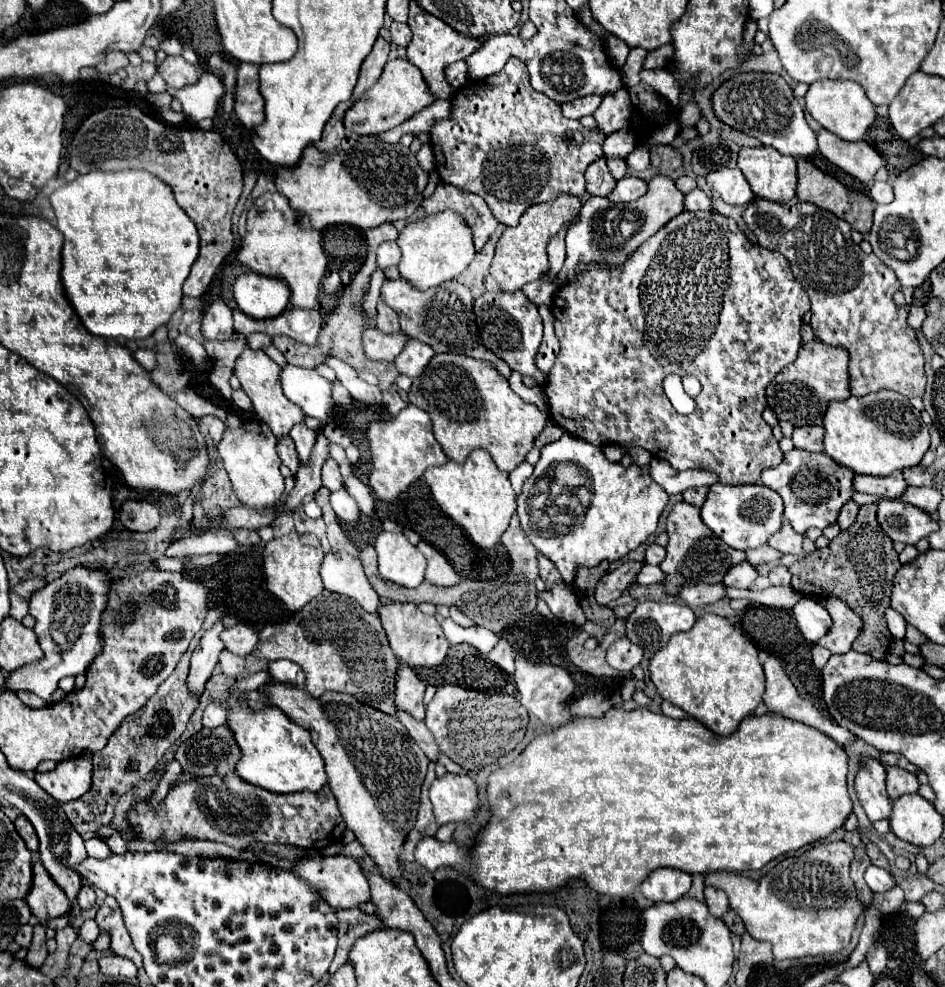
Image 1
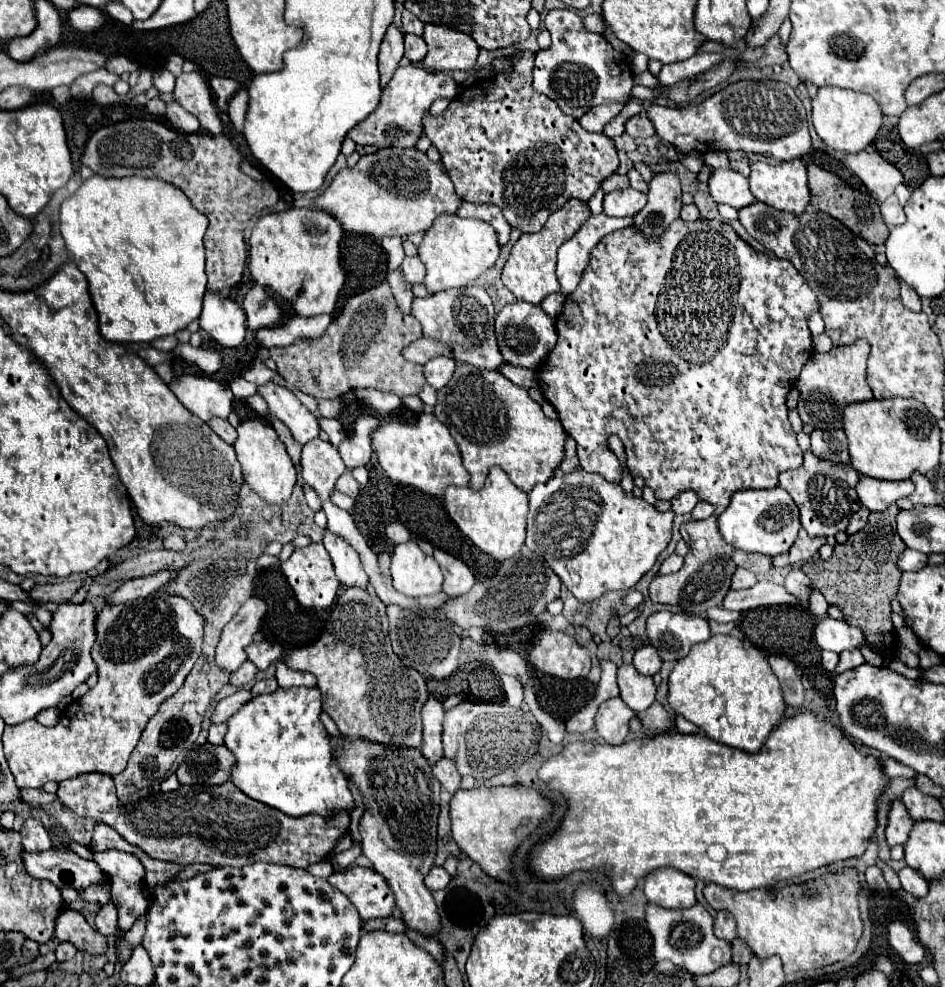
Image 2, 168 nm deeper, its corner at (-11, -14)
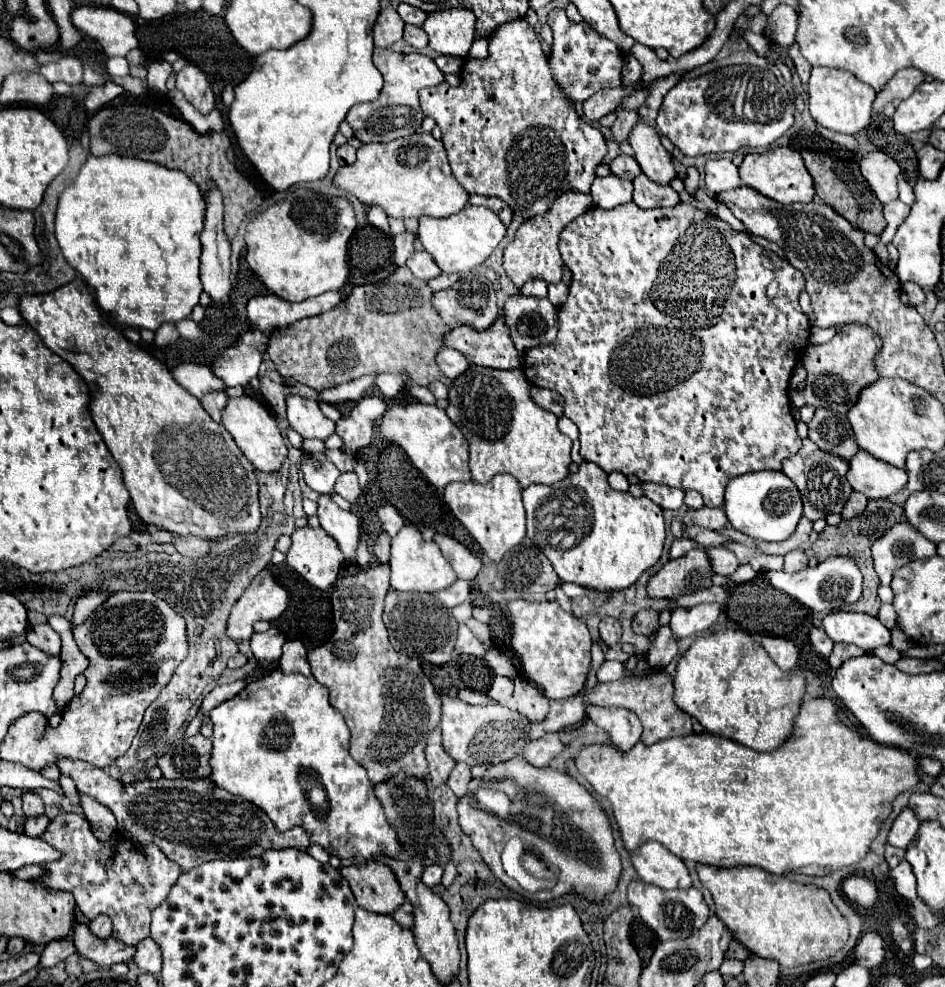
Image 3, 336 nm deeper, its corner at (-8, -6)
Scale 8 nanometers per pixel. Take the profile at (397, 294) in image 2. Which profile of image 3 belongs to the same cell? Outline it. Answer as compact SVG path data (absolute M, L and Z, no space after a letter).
M406 230L406 232L398 234L398 236L394 236L394 248L396 248L394 262L396 262L396 266L404 266L404 262L416 252L416 248L414 248L416 236L418 234L412 232L412 230Z

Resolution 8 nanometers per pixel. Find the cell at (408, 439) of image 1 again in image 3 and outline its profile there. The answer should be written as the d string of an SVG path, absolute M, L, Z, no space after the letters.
M398 404L386 410L380 432L386 442L400 446L412 464L438 488L444 490L450 482L470 482L468 442L460 428L448 418L446 410L430 404Z

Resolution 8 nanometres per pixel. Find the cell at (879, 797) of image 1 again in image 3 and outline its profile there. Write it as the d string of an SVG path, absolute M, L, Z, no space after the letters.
M908 808L894 820L892 830L888 834L888 842L896 848L906 850L908 844L916 838L916 832L920 828L920 820L914 816L914 812L910 812Z

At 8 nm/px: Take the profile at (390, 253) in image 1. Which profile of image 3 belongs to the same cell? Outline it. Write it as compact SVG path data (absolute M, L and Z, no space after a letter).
M420 250L416 254L412 254L412 258L408 258L406 266L412 270L412 274L420 280L430 280L430 278L436 278L442 274L442 270L436 266L434 258L426 252L426 250Z

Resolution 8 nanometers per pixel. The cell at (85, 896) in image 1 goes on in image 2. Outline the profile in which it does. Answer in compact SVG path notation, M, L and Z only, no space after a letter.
M107 902L105 906L99 908L99 912L95 916L95 928L103 936L109 936L109 934L117 932L117 910L111 902Z

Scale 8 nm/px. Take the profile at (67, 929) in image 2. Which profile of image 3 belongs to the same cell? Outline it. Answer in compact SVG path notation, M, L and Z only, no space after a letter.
M80 922L74 926L72 942L76 944L80 956L96 962L102 968L110 968L112 964L118 964L118 962L130 962L136 954L134 946L126 946L116 938L100 940L88 930L86 924L80 924Z

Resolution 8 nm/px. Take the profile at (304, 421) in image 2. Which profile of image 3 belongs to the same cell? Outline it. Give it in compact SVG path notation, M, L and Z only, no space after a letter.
M290 396L286 404L288 404L288 422L302 438L326 440L328 436L334 434L334 422L322 414L316 400Z

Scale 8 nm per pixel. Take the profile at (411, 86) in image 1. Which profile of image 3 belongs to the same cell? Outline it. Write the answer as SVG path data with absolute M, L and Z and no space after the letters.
M392 48L374 50L372 62L384 76L384 88L374 102L356 104L346 114L346 122L350 124L354 138L358 138L362 144L370 144L390 142L418 132L418 90L422 90L424 86L436 86L444 82L444 74L438 70L432 58L416 52L400 54Z

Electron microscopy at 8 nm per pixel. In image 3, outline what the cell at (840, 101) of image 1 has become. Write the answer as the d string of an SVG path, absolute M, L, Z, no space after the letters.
M816 66L812 68L810 80L808 80L808 106L810 106L810 114L812 118L834 130L834 132L842 132L842 134L856 134L858 130L866 128L870 124L870 114L872 114L872 100L876 98L876 92L856 80L852 74L848 74L846 70L836 70L836 68L824 68L824 66Z

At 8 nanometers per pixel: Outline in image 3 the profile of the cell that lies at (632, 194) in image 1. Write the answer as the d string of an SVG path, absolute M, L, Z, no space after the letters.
M608 174L604 178L596 176L590 194L594 198L594 206L616 208L632 200L632 182L616 174Z

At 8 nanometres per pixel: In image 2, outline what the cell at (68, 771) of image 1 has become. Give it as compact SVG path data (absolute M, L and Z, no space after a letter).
M81 774L71 780L59 782L57 796L63 806L73 810L77 816L93 818L97 822L105 822L111 828L115 828L129 844L139 846L143 852L147 852L151 858L157 860L169 860L179 862L183 866L193 862L205 862L213 866L249 866L255 862L267 862L267 864L283 864L291 868L307 868L313 862L323 862L331 856L337 840L349 832L351 816L349 812L337 812L329 818L307 814L299 818L291 818L279 810L271 810L271 806L263 806L263 802L255 802L247 798L233 782L225 782L221 786L181 786L175 792L169 794L153 794L145 798L145 802L137 802L137 806L131 808L131 812L119 808L119 800L115 796L115 786L111 776L107 774Z

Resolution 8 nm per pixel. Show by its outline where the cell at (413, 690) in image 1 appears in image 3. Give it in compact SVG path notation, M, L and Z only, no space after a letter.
M436 728L430 738L428 738L428 746L426 746L426 760L430 764L430 776L432 776L432 786L442 786L448 780L448 774L452 772L452 768L456 766L456 762L444 752L442 742L440 742L440 730Z

